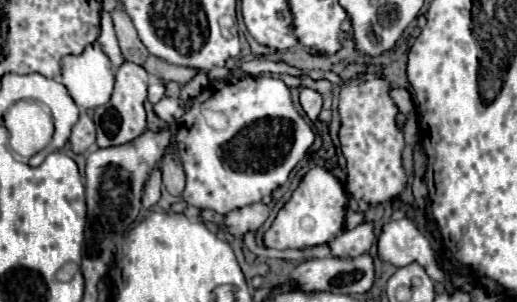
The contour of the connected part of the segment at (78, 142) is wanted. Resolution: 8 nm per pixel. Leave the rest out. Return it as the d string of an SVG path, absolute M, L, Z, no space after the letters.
M80 113L80 119L72 127L70 135L70 145L74 153L86 153L96 141L96 131L94 131L94 121L90 119L88 113Z

